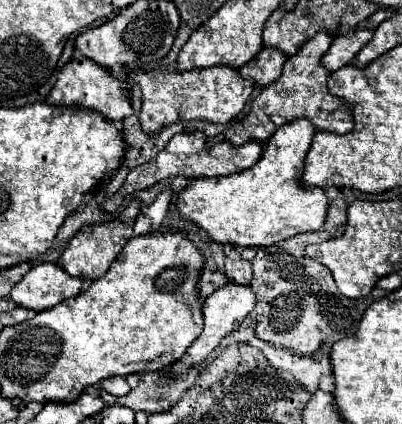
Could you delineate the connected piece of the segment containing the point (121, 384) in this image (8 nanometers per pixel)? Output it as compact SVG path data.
M108 377L102 381L102 387L114 395L114 397L120 397L120 395L126 395L130 391L130 385L126 383L124 377Z

